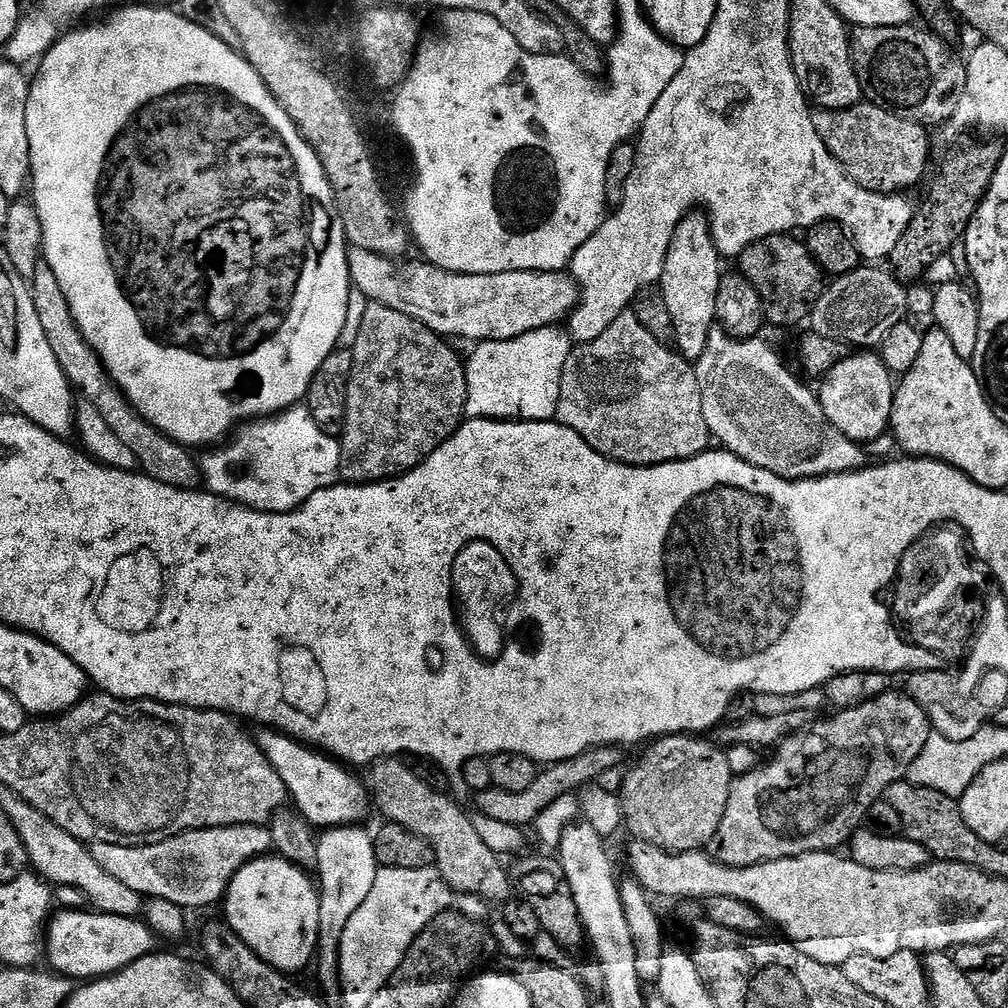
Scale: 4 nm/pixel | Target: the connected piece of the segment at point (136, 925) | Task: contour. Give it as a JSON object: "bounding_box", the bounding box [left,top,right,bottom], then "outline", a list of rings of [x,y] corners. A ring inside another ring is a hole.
{"bounding_box":[46,910,157,982],"outline":[[[60,910],[55,916],[56,913],[46,924],[46,960],[53,964],[49,965],[59,975],[76,982],[91,982],[102,976],[112,976],[157,947],[157,937],[140,918],[95,910]]]}

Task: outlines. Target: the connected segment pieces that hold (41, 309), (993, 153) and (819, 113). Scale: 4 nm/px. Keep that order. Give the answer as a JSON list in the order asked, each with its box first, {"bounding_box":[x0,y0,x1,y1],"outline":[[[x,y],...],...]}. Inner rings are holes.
[{"bounding_box":[30,272,202,491],"outline":[[[38,272],[33,275],[30,282],[32,289],[32,301],[35,306],[35,314],[41,320],[42,330],[45,331],[46,338],[49,339],[50,348],[54,356],[62,366],[68,381],[73,389],[90,404],[96,407],[98,413],[105,419],[107,425],[121,439],[122,443],[131,449],[138,460],[138,466],[148,477],[164,485],[174,486],[176,489],[186,489],[197,491],[202,484],[202,477],[197,459],[192,458],[187,447],[177,444],[164,432],[160,432],[148,420],[144,420],[136,409],[120,391],[116,384],[111,381],[111,377],[104,369],[100,361],[89,344],[84,339],[76,320],[73,318],[66,296],[62,294],[58,286],[57,278],[49,272]]]},{"bounding_box":[890,144,1001,281],"outline":[[[964,144],[941,162],[940,173],[937,174],[924,205],[915,209],[910,226],[906,226],[906,234],[898,238],[898,246],[894,246],[892,251],[890,268],[897,280],[919,281],[933,262],[949,255],[953,251],[951,248],[961,243],[972,215],[988,193],[1001,151],[1001,145],[996,144]]]},{"bounding_box":[812,102,932,193],"outline":[[[861,102],[845,109],[816,110],[812,121],[814,130],[818,130],[818,138],[822,138],[826,150],[842,165],[846,175],[872,192],[907,193],[907,188],[914,187],[928,168],[928,155],[932,152],[932,144],[928,141],[929,129],[913,120],[895,116],[877,104]]]}]

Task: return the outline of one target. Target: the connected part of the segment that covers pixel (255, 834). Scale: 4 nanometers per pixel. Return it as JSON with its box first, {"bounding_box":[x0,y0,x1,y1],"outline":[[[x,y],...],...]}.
{"bounding_box":[91,824,273,908],"outline":[[[243,824],[242,826],[226,826],[225,828],[203,828],[190,830],[177,836],[169,836],[155,842],[113,842],[97,839],[91,845],[92,857],[106,874],[118,878],[122,886],[130,886],[142,898],[166,899],[176,903],[180,908],[208,908],[211,904],[219,905],[228,892],[230,882],[242,866],[259,856],[267,856],[273,851],[271,831],[263,824]]]}

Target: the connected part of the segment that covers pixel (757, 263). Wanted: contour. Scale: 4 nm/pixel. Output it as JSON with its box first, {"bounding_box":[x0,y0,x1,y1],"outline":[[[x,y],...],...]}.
{"bounding_box":[738,234,826,328],"outline":[[[792,234],[767,236],[751,244],[738,257],[738,271],[758,290],[764,302],[764,319],[769,325],[788,328],[799,320],[809,319],[816,299],[826,287],[825,273],[821,272],[816,259],[808,252],[807,243],[796,241]]]}

